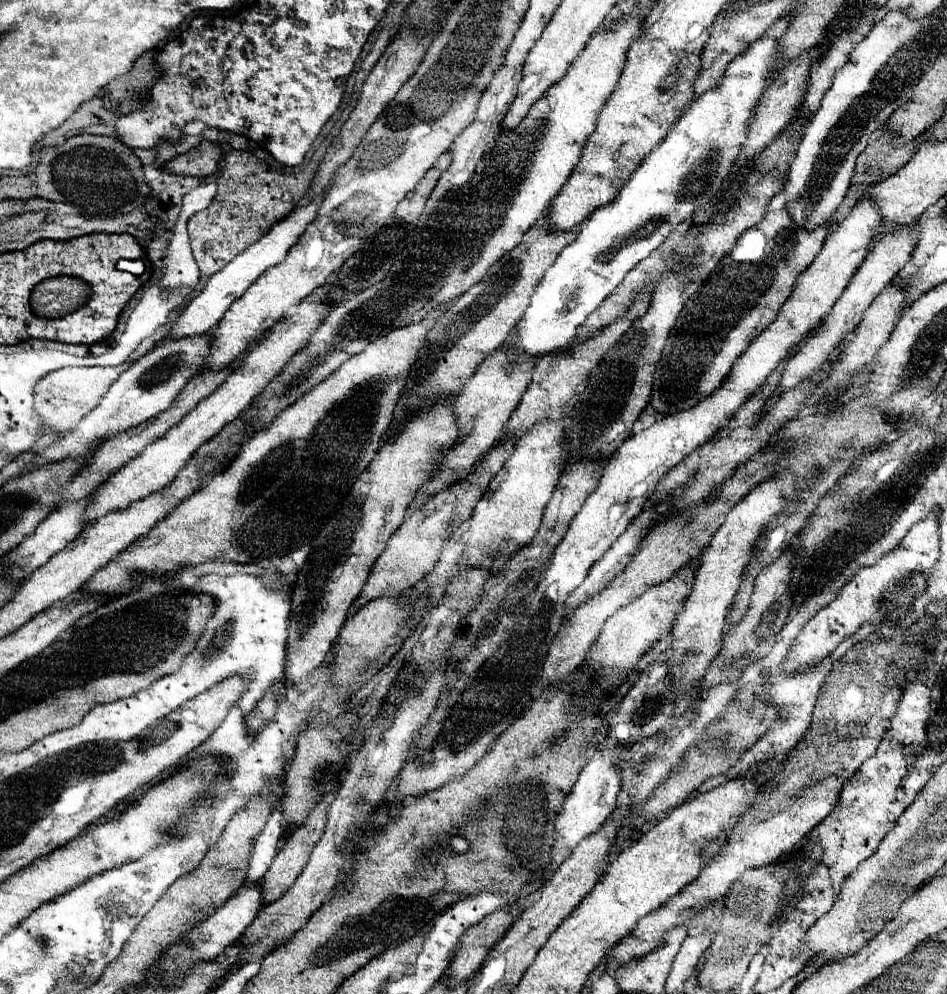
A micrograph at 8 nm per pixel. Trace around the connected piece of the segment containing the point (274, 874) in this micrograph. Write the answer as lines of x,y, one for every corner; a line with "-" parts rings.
318,803
318,805
310,811
306,823
296,829
296,833
284,843
284,847
282,847
282,849
276,853
276,857
272,859
272,865
270,865
270,869
266,871
264,881
260,883
260,885
262,885
262,905
270,905
270,903
278,901
278,899
294,885
296,877
302,873
304,865
308,863
308,857
310,857
312,849
316,847
316,841
320,841
320,837
324,835
326,813
328,813
326,809
328,809
328,803

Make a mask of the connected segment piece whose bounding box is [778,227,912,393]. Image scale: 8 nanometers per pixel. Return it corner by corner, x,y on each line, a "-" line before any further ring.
910,227
900,229
900,233
892,233
892,237
880,235
880,241
876,241
874,249
870,249
864,263
860,265
860,269
856,271
856,275
852,277
852,281
848,283
848,287
840,295
840,299
834,303
830,313
822,319
820,327
816,329
816,335
810,335
808,339
804,339
798,345
796,353
792,353
788,357
786,367
782,371
782,377
780,377
780,391
778,393
794,389
802,381
806,381
814,371
824,367
824,363
830,359
832,351
840,345
840,341
858,327
864,311
878,297
878,293
884,289
884,285
888,285
888,281
892,281
892,277
896,275
896,269
902,269
908,263
908,253
912,253
912,229

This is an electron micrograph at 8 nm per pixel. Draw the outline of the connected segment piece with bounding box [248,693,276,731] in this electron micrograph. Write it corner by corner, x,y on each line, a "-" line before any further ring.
268,693
266,697
262,697
258,701
258,707
256,707
256,713
252,713
252,717
248,719
248,725
252,731
260,729
260,725
264,725
266,721
270,721
276,713
276,695

